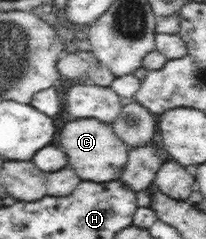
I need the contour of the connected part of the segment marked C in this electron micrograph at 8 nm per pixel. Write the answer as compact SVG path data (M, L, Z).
M76 119L62 127L58 137L60 149L68 155L68 165L75 169L81 181L93 181L106 183L118 180L122 175L129 153L129 145L126 145L113 130L111 124L102 121Z

